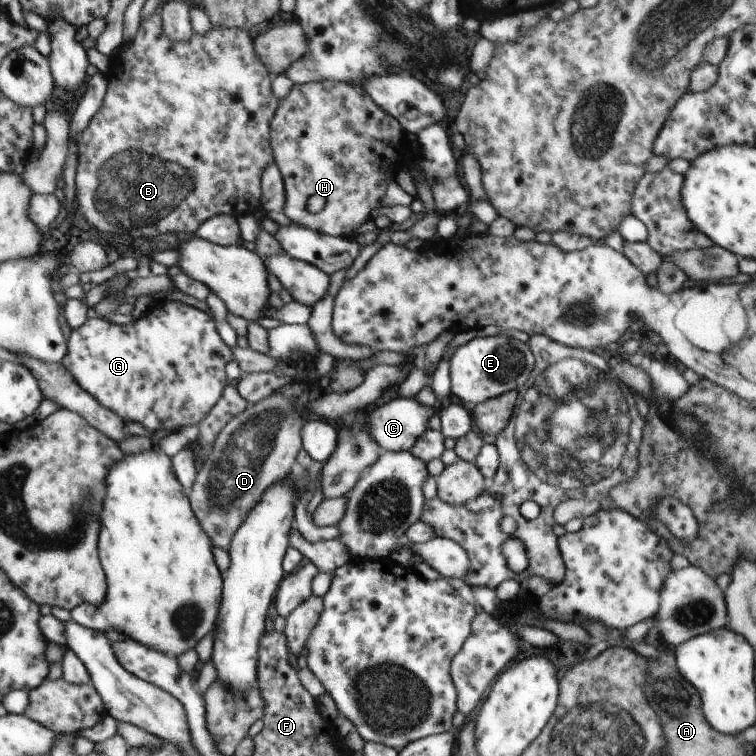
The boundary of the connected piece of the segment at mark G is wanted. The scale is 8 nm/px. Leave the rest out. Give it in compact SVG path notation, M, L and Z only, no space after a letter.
M170 301L170 314L163 310L161 303L154 304L150 310L148 310L144 316L134 319L133 322L129 324L112 324L104 318L86 318L82 326L76 328L76 330L71 330L70 340L69 340L69 354L61 360L64 368L68 370L69 374L74 376L74 380L80 384L82 390L90 393L90 396L94 397L102 406L116 412L118 416L121 416L123 420L127 422L138 422L142 424L146 430L150 433L156 432L156 430L167 430L168 432L177 431L182 428L182 426L192 426L194 424L199 424L202 419L210 412L210 409L220 400L224 388L226 385L230 384L224 368L228 362L233 360L233 350L225 344L216 330L216 325L214 319L206 312L199 310L191 305L184 304L172 304Z

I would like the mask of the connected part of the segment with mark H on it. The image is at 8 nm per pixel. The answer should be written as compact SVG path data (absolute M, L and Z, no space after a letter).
M323 80L322 82L295 83L290 90L290 94L280 99L276 112L270 121L270 144L273 150L273 158L276 166L282 173L284 188L286 192L286 202L284 202L284 214L290 218L291 222L304 228L309 228L322 234L355 239L356 230L366 222L371 220L372 210L380 207L380 200L388 188L386 172L394 172L398 168L405 168L410 160L417 160L418 154L412 152L410 140L406 136L406 130L391 114L380 108L372 97L361 86L346 84L346 82L336 82L335 80Z

